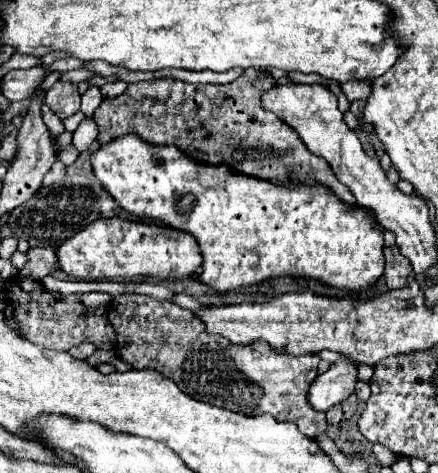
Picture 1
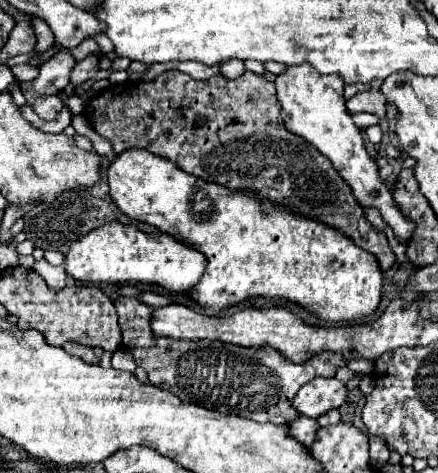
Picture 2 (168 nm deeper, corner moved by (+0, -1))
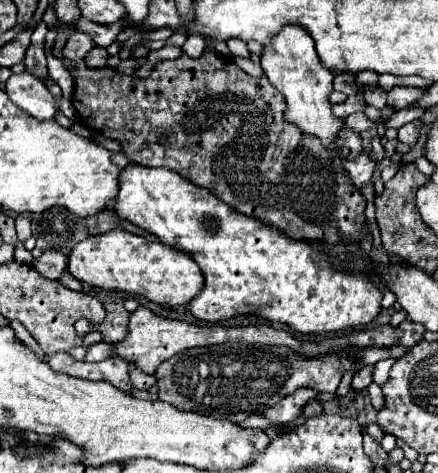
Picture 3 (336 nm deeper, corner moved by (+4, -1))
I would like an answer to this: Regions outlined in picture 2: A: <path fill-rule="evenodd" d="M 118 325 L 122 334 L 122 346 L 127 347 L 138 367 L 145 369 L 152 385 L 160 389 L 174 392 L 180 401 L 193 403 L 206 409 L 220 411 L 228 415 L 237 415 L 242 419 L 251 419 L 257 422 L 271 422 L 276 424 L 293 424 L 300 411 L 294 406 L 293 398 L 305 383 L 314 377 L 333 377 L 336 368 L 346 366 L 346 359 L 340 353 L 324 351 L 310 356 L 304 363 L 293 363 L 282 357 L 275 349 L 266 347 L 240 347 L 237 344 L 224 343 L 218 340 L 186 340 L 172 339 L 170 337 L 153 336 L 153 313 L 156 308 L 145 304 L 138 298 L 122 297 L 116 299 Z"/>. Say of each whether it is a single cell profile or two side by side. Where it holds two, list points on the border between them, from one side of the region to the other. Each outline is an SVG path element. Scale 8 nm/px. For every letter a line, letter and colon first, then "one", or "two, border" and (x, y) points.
A: one

